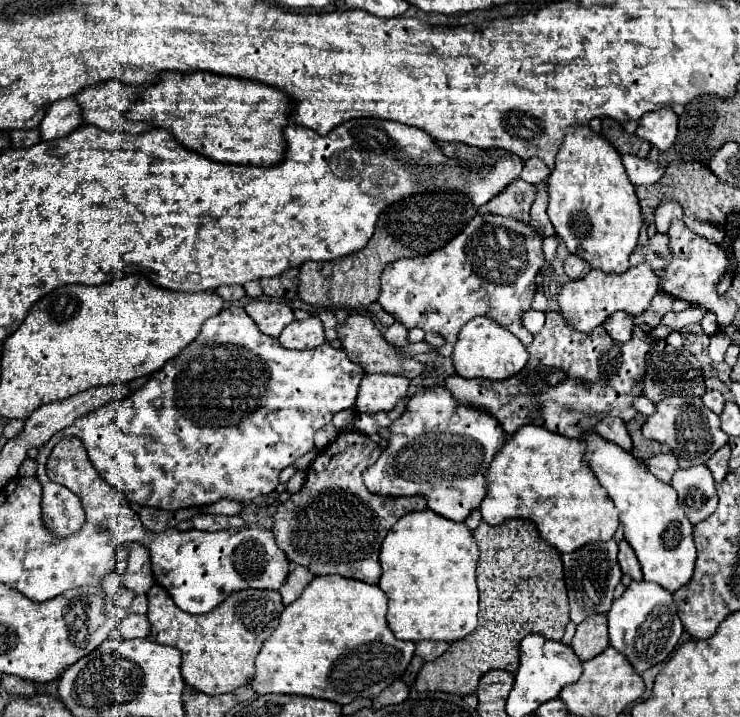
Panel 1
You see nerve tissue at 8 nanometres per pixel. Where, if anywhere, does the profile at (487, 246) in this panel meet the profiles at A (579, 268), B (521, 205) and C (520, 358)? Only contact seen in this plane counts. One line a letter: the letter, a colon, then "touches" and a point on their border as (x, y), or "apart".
A: apart
B: touches (504, 216)
C: touches (495, 322)

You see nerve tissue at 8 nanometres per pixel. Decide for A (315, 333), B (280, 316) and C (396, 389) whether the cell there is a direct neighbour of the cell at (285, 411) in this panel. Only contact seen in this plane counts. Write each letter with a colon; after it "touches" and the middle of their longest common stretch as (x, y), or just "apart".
A: touches (298, 349)
B: touches (257, 325)
C: touches (358, 388)

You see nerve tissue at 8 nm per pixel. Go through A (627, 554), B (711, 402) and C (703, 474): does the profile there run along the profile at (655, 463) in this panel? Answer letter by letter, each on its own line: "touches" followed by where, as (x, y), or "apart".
A: apart
B: apart
C: touches (673, 475)

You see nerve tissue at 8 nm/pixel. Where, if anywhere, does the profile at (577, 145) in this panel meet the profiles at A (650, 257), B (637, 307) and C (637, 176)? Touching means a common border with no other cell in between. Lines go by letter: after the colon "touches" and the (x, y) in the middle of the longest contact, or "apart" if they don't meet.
A: touches (630, 254)
B: touches (609, 272)
C: touches (626, 172)

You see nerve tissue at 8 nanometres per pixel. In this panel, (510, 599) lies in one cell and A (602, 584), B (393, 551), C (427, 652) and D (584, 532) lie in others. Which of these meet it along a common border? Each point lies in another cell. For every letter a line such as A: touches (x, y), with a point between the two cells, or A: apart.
A: touches (565, 586)
B: touches (477, 588)
C: touches (439, 656)
D: touches (531, 522)

